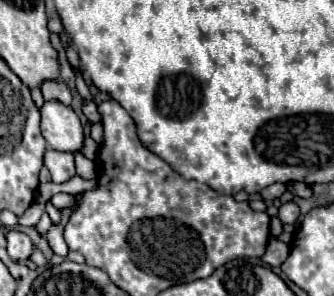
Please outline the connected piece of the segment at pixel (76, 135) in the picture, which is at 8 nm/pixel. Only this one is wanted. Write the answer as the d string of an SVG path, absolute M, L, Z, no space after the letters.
M44 102L40 108L42 114L42 136L48 142L48 148L58 152L82 152L84 148L84 130L80 118L70 106L60 102Z

